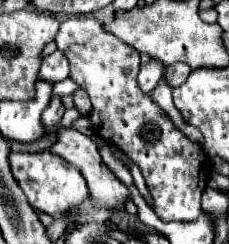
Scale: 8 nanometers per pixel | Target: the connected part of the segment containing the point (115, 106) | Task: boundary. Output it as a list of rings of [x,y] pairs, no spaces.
[[[76,16],[64,20],[60,24],[60,30],[56,34],[56,46],[64,52],[64,56],[70,62],[70,78],[88,92],[92,102],[90,120],[94,126],[94,132],[100,134],[108,144],[118,146],[144,174],[146,188],[152,196],[154,212],[162,222],[192,222],[202,214],[200,208],[200,196],[204,188],[208,186],[208,174],[210,174],[210,158],[204,154],[202,146],[186,138],[174,122],[168,118],[168,114],[152,102],[148,94],[144,94],[138,88],[136,74],[140,68],[140,54],[132,50],[132,46],[116,40],[116,36],[102,30],[100,22],[92,16],[80,20]]]

